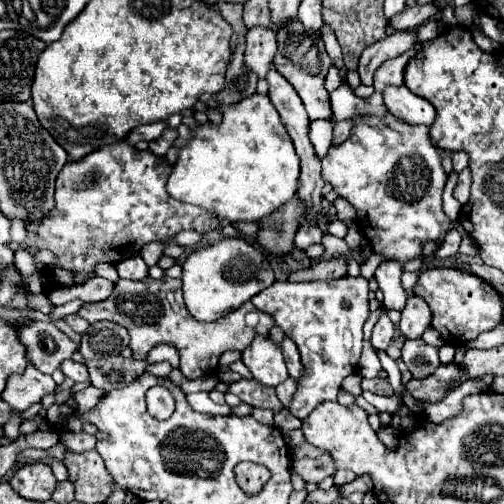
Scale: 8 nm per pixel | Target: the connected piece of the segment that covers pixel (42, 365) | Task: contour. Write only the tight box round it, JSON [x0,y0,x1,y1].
[19,322,79,372]

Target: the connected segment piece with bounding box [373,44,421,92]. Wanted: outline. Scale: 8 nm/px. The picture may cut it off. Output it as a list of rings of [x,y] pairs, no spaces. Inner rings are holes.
[[[415,44],[411,50],[403,52],[401,56],[397,58],[391,58],[387,60],[385,64],[381,64],[375,72],[375,90],[377,92],[383,92],[383,88],[387,84],[395,84],[395,86],[401,86],[403,84],[403,72],[405,72],[405,66],[409,62],[409,58],[415,58],[417,54],[421,52],[421,44]]]

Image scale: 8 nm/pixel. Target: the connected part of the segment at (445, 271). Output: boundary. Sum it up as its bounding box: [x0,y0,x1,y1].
[413,268,501,344]

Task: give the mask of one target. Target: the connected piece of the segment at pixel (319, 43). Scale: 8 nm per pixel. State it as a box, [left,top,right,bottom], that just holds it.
[275,20,333,122]

